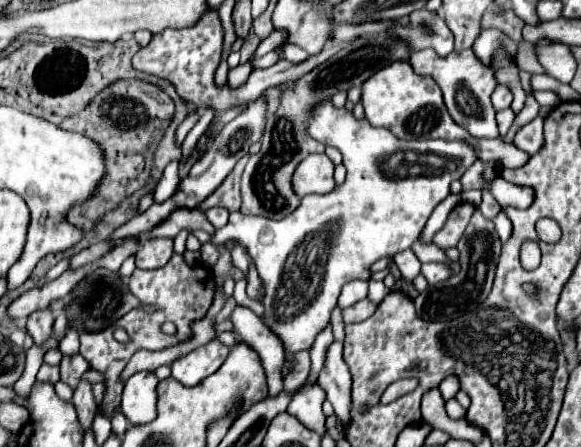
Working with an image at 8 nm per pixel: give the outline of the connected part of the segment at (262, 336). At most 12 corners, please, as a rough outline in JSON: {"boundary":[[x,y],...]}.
{"boundary":[[235,307],[231,321],[259,355],[269,397],[283,390],[277,375],[281,345],[247,307]]}

